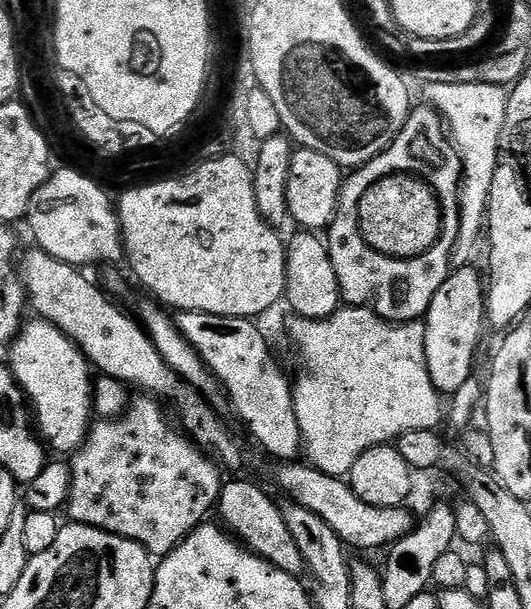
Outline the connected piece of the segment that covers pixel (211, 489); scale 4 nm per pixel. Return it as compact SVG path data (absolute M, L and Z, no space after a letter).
M135 397L130 399L126 411L118 418L96 421L83 445L74 451L69 462L71 490L65 510L71 513L71 522L101 528L110 534L133 540L152 556L166 556L200 526L210 510L212 513L216 509L219 493L225 485L224 471L186 433L171 427L170 420L159 407L162 405L154 397Z

